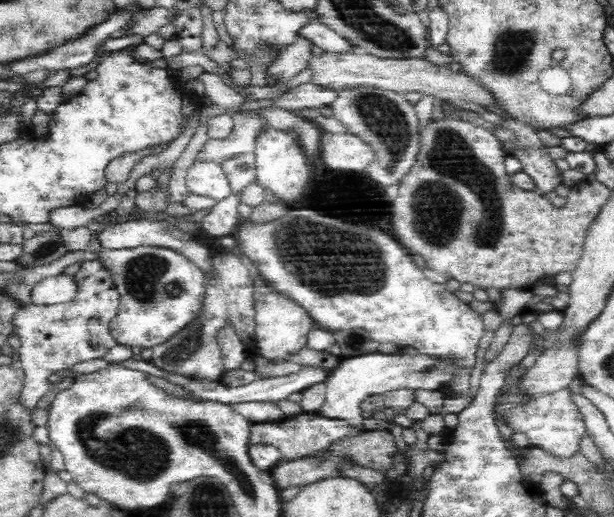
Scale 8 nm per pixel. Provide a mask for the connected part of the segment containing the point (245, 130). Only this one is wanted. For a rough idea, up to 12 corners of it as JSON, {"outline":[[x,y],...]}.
{"outline":[[252,116],[232,117],[231,132],[208,138],[192,164],[254,152],[255,132],[266,122]]}

